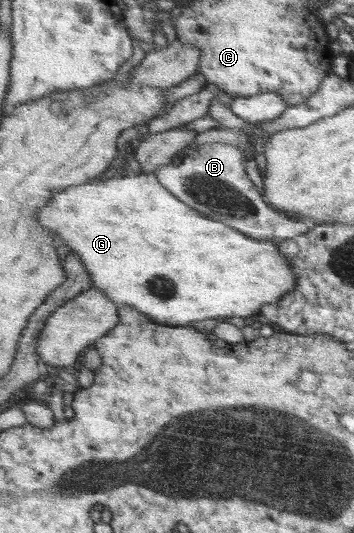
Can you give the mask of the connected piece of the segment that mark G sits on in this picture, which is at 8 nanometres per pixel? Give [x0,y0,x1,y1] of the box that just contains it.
[39,173,296,325]

